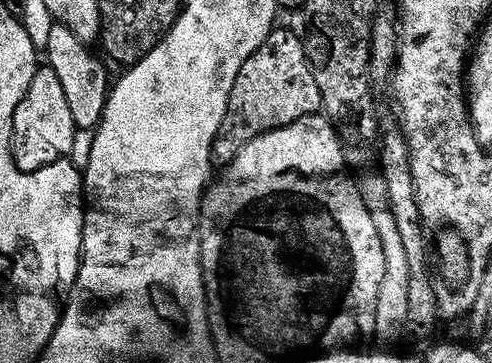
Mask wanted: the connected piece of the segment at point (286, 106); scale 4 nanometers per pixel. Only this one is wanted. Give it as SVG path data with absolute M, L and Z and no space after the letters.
M277 25L262 40L262 44L238 68L238 76L234 76L234 88L230 88L230 100L226 104L226 116L222 116L222 124L216 133L216 139L212 145L212 160L216 164L227 164L239 150L254 136L264 134L279 126L290 124L302 116L310 116L317 113L322 107L322 92L316 83L316 72L313 63L308 63L304 55L304 42L292 30Z

